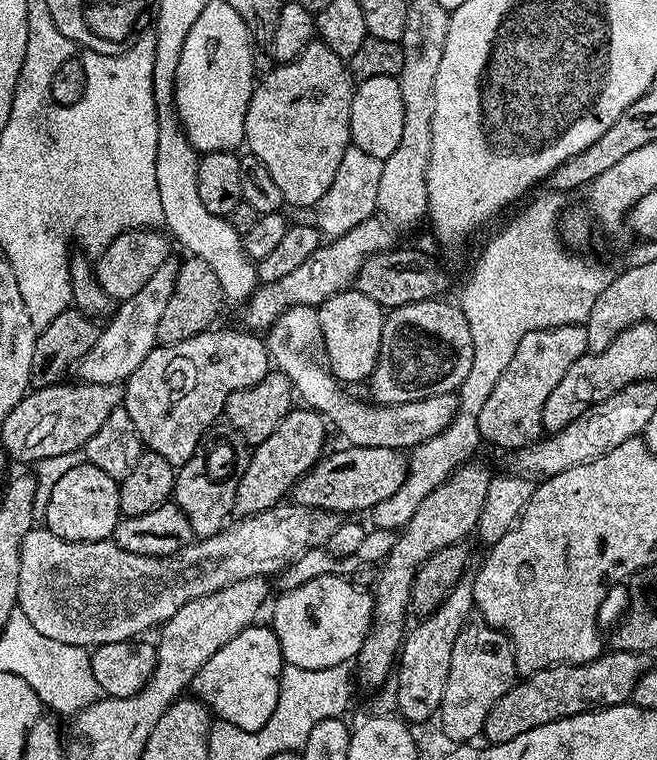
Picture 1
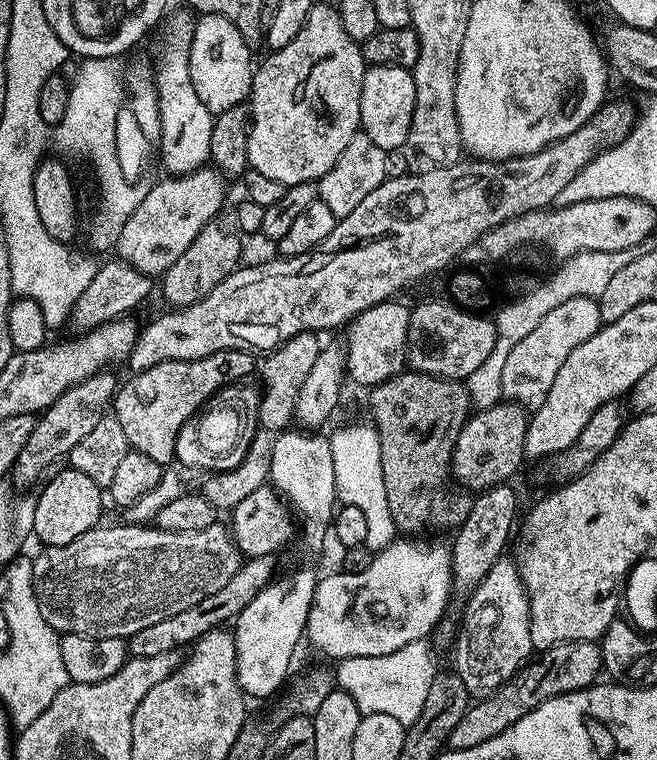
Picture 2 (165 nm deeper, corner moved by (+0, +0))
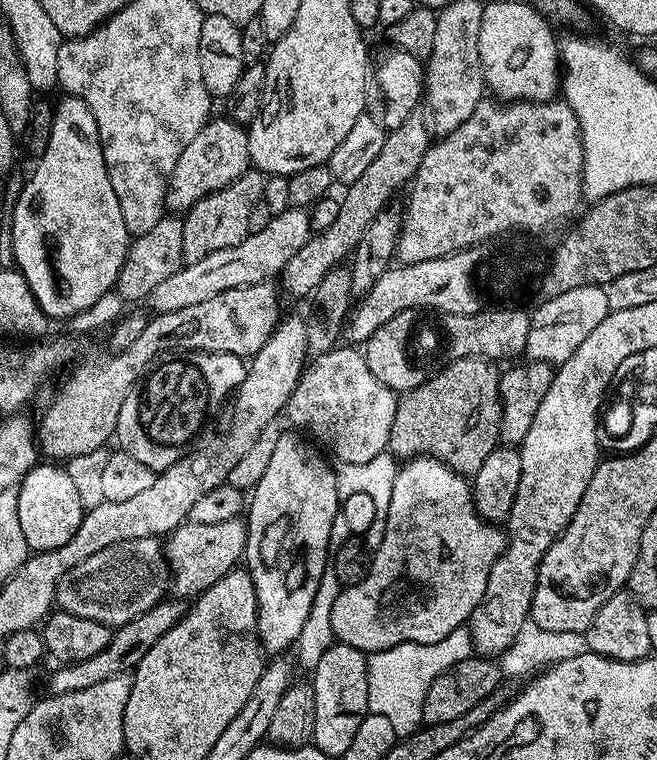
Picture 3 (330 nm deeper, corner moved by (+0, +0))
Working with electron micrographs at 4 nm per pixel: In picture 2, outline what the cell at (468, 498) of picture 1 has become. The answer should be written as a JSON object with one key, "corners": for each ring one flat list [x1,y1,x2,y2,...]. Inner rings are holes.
{"corners":[[501,402,473,411,464,421,456,439,452,455,452,471,455,483,465,490,479,494,495,484,511,481,512,475,526,460,524,439,528,429,529,417,519,404]]}

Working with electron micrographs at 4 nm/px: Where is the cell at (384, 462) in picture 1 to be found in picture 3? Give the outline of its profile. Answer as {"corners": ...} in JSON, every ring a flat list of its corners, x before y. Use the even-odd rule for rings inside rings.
{"corners":[[240,518,230,522,214,522,211,526,191,522,178,525,173,532,168,533,164,544,171,591,180,598,199,596,243,561,247,537,248,525]]}

